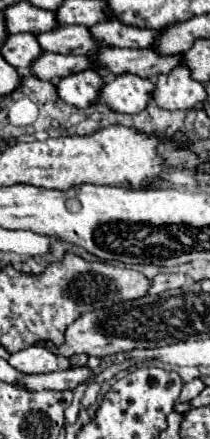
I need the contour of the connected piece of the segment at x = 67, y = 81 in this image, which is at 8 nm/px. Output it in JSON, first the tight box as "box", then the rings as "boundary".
{"box":[57,69,105,109],"boundary":[[[87,69],[69,77],[63,77],[57,85],[59,97],[77,107],[77,109],[87,109],[89,105],[93,105],[99,97],[101,87],[105,85],[105,81],[101,79],[101,75],[95,69]]]}

